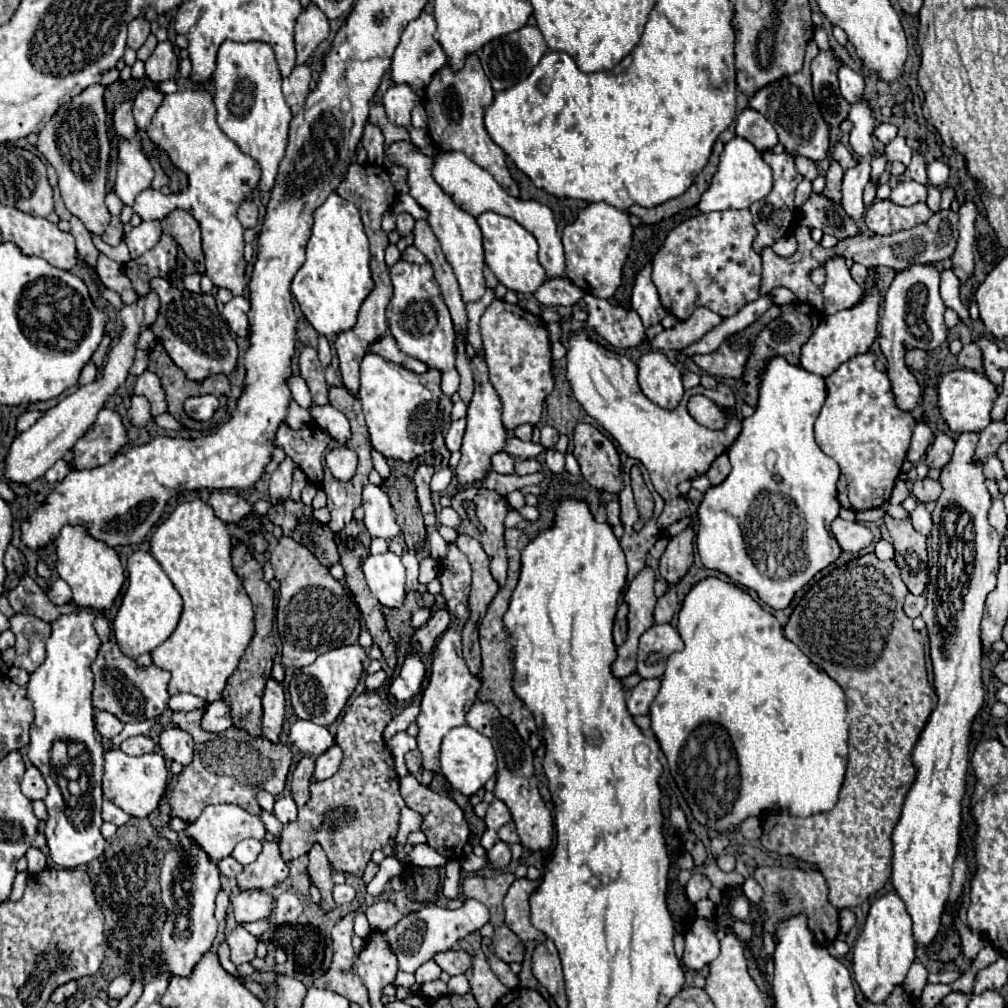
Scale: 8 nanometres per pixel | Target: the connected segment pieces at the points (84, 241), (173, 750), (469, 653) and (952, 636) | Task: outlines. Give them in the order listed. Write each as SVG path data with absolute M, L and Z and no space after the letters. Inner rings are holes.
M72 216L72 220L70 220L70 226L72 226L70 234L76 238L78 256L80 256L90 268L94 268L94 266L96 266L96 260L98 260L98 256L100 256L100 252L96 250L94 242L92 242L92 238L90 238L90 232L88 232L88 230L82 226L82 222L80 222L78 218L74 218L74 216Z
M164 728L158 732L154 742L168 760L180 762L182 766L188 766L192 762L194 742L188 732L180 730L180 728Z
M458 536L456 546L468 556L468 562L472 566L472 592L470 592L470 620L466 622L462 630L462 644L464 644L464 660L470 668L470 672L480 678L482 658L478 650L472 650L472 632L478 628L480 620L486 616L488 606L492 604L494 596L498 594L498 584L494 582L490 574L490 560L486 552L482 550L480 542L470 536Z
M960 434L956 440L956 450L952 454L950 464L942 470L940 482L944 492L940 494L936 508L932 512L934 530L930 536L932 546L932 566L930 566L930 582L926 586L926 608L922 612L922 620L926 622L930 636L930 656L934 664L934 688L938 696L938 704L930 714L926 728L922 730L916 748L912 752L912 762L918 768L916 782L912 784L898 826L894 828L894 856L892 856L892 886L900 900L904 902L914 930L914 942L918 946L930 946L940 928L940 916L948 902L950 880L952 880L952 864L958 852L960 840L960 806L966 786L966 768L969 765L968 742L970 742L970 724L978 710L984 704L984 684L980 674L980 620L984 612L986 596L996 586L998 576L998 550L1000 536L988 524L988 508L990 494L984 486L984 474L980 462L974 462L974 450L978 444L978 434ZM946 510L966 512L970 514L974 526L974 562L970 582L966 586L966 594L962 596L962 604L944 604L944 582L938 580L938 548L940 536L938 528L942 522L942 514Z

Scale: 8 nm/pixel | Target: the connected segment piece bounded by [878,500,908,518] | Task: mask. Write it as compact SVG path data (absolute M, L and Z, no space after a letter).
M886 500L882 506L878 506L884 514L888 514L888 516L892 516L892 518L904 518L904 516L908 516L908 512L906 510L902 510L900 506L896 506L896 504L892 504L890 500Z

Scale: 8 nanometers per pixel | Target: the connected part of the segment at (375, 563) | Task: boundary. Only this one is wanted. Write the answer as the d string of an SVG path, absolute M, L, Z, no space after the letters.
M386 552L380 556L368 556L362 564L364 578L368 582L370 592L378 598L382 606L400 608L404 602L404 564L400 556Z

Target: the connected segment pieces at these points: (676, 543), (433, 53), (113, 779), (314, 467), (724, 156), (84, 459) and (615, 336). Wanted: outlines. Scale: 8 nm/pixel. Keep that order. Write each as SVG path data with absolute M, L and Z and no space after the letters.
M688 526L674 538L670 538L662 558L660 558L660 576L668 584L676 584L694 562L694 528Z
M422 12L416 20L412 20L406 30L402 32L400 44L396 46L396 52L392 56L392 80L394 84L408 84L420 98L426 92L426 86L430 84L430 78L446 64L446 54L442 46L434 40L436 22L430 14Z
M108 750L104 754L104 778L102 778L104 796L134 818L146 818L156 810L158 800L166 790L166 784L168 770L162 754L150 752L142 756L128 756L122 750Z
M280 424L276 430L274 444L282 448L294 462L304 470L312 484L322 482L322 454L330 442L328 432L314 426L302 426L300 430L292 430L288 424Z
M732 138L724 152L720 154L718 172L712 178L710 188L702 194L698 208L700 212L724 212L724 210L742 210L750 204L762 200L772 190L772 170L762 160L762 152L758 152L750 142L744 138Z
M100 410L98 420L76 444L72 466L76 470L106 464L128 442L122 416L116 410Z
M586 294L583 301L588 310L586 328L592 328L610 346L628 350L646 340L646 326L634 310L614 308L608 304L608 300L596 298L592 294Z

